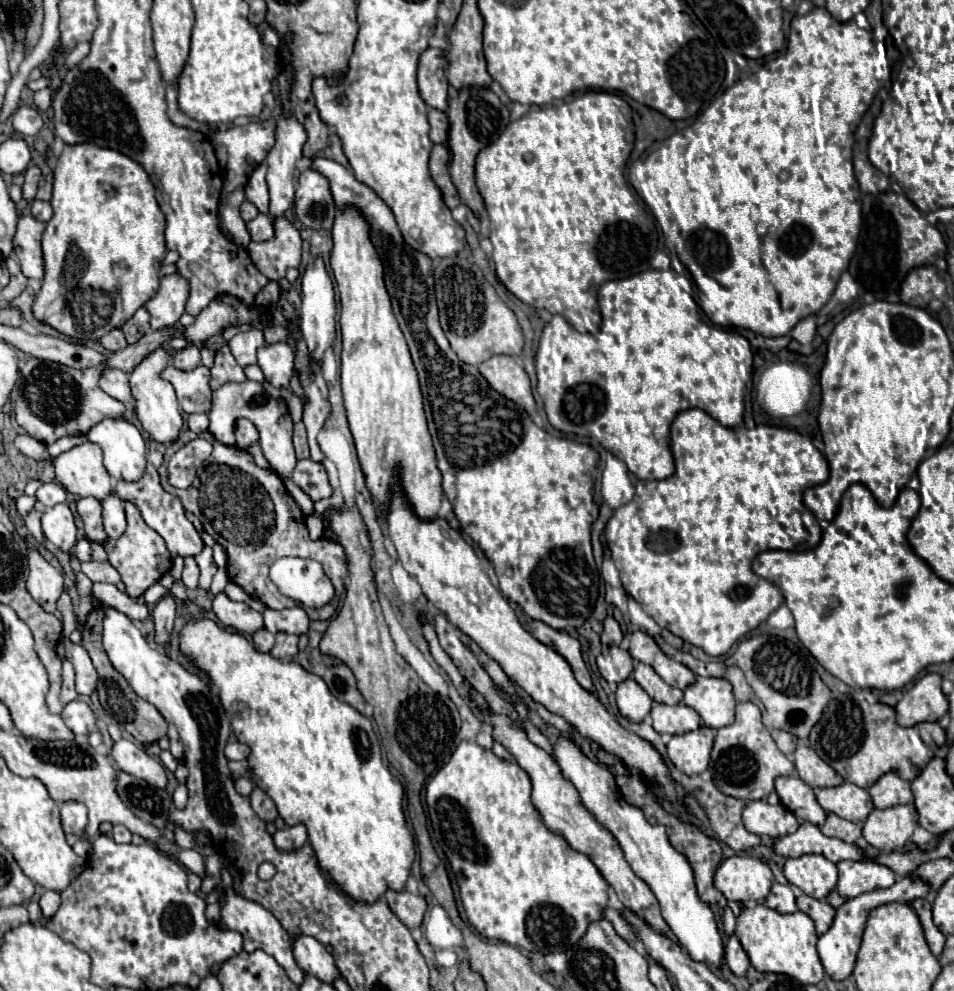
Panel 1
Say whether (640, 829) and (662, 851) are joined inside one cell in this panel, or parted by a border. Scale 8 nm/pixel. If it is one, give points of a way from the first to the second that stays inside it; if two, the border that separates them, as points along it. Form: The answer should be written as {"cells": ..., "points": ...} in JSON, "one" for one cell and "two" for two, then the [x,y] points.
{"cells":"one","points":[[651,842]]}

